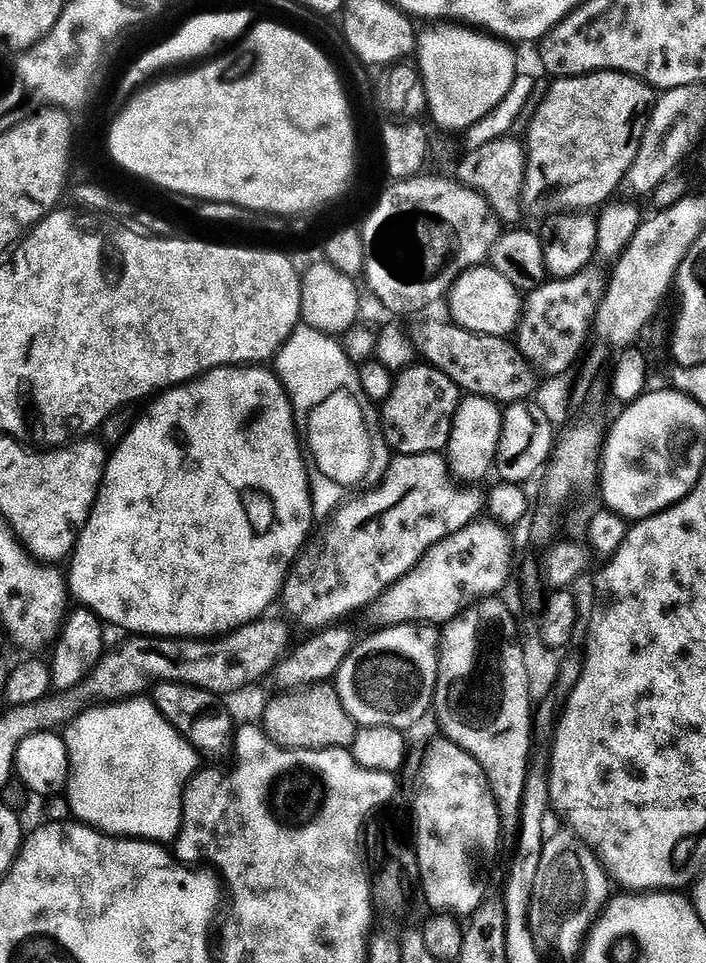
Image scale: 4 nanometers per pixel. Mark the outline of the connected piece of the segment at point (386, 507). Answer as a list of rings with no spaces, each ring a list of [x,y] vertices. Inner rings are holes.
[[[441,453],[413,456],[396,454],[391,458],[392,465],[389,466],[380,488],[366,493],[361,500],[352,500],[349,504],[342,505],[328,528],[328,536],[321,540],[309,539],[284,582],[282,605],[289,612],[287,615],[294,616],[312,628],[311,630],[333,625],[338,622],[334,620],[348,616],[359,608],[367,609],[392,584],[418,566],[420,559],[436,543],[462,530],[481,515],[480,511],[485,511],[485,493],[482,494],[476,489],[479,487],[461,486],[457,483],[447,459]]]

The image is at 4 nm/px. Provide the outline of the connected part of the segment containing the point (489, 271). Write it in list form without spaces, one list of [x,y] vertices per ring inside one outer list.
[[[479,266],[462,271],[455,279],[446,303],[448,303],[447,311],[450,313],[452,323],[457,324],[459,328],[483,336],[505,338],[511,337],[520,327],[526,305],[522,299],[522,292],[493,266]]]

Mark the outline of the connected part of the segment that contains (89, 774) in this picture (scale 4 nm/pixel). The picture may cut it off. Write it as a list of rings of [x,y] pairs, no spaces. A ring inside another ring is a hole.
[[[133,698],[87,709],[68,725],[63,737],[72,767],[66,795],[79,823],[106,836],[150,840],[161,846],[175,841],[183,822],[183,798],[202,760],[191,742],[156,709],[151,699]]]

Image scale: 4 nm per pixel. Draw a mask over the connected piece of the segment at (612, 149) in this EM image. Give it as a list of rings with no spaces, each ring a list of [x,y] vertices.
[[[612,71],[556,78],[551,83],[553,84],[549,86],[540,109],[533,114],[532,125],[528,128],[528,174],[523,199],[540,200],[541,210],[550,212],[549,214],[556,214],[561,210],[599,209],[608,204],[625,183],[625,176],[642,146],[658,92],[639,76]]]

